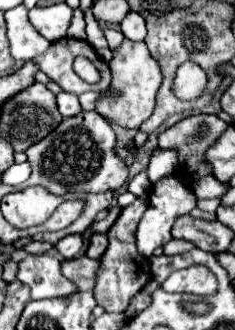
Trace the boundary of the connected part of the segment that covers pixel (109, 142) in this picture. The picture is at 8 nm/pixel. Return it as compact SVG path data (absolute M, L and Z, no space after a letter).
M95 110L63 118L63 122L55 128L55 132L47 134L47 138L39 140L35 146L29 146L25 150L27 162L31 164L31 176L23 186L19 186L19 189L39 184L59 196L67 192L85 192L85 194L105 192L105 190L117 192L127 182L129 168L117 156L115 144L117 138L109 120Z

